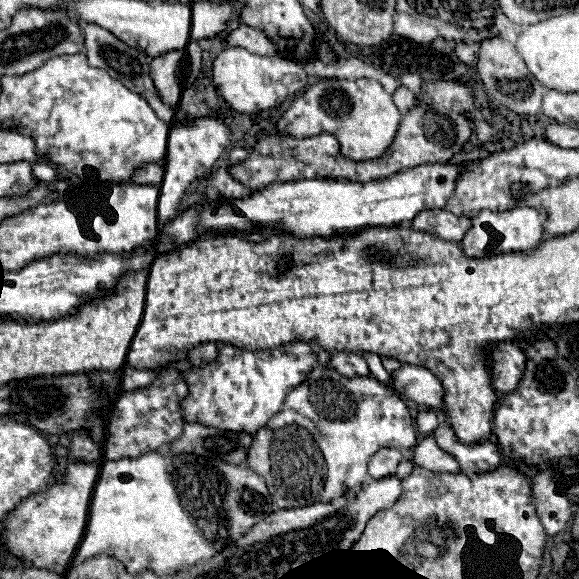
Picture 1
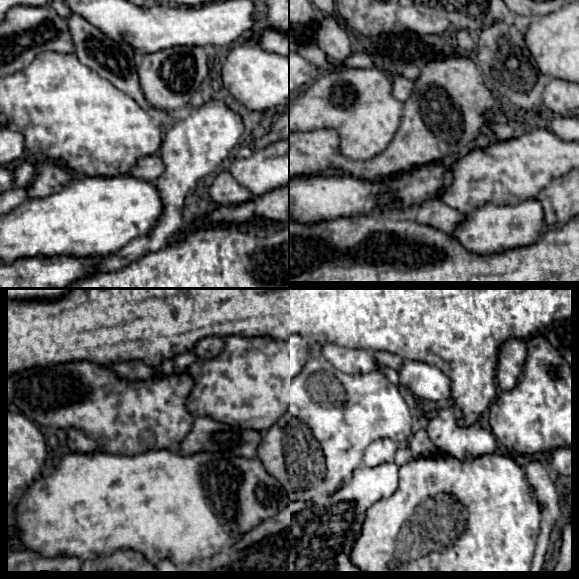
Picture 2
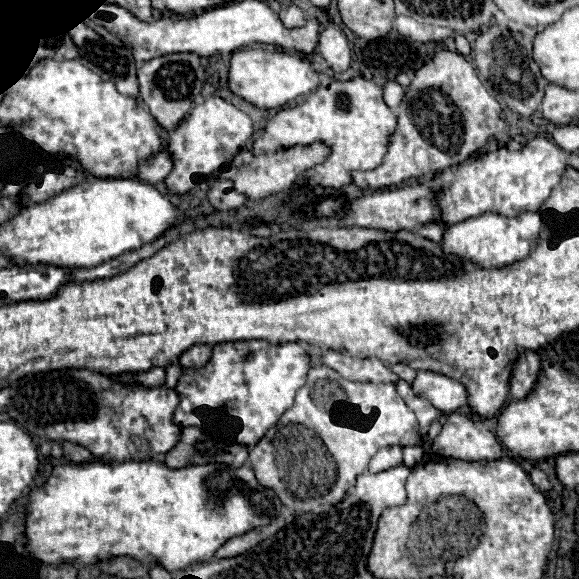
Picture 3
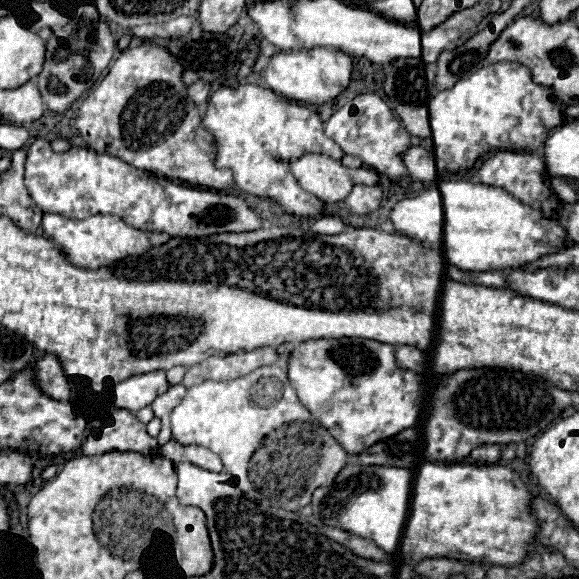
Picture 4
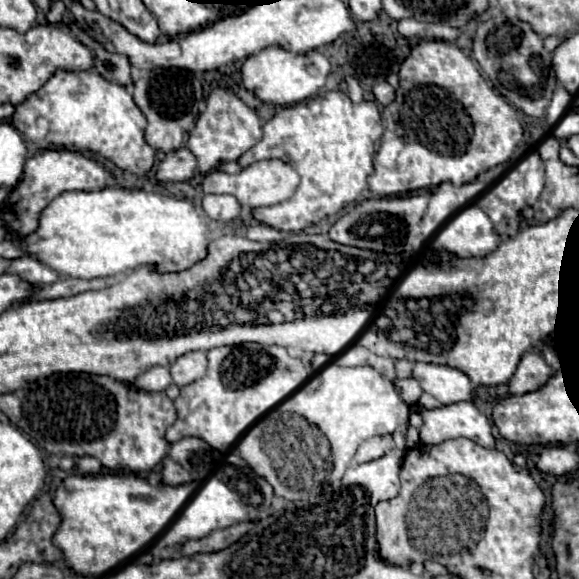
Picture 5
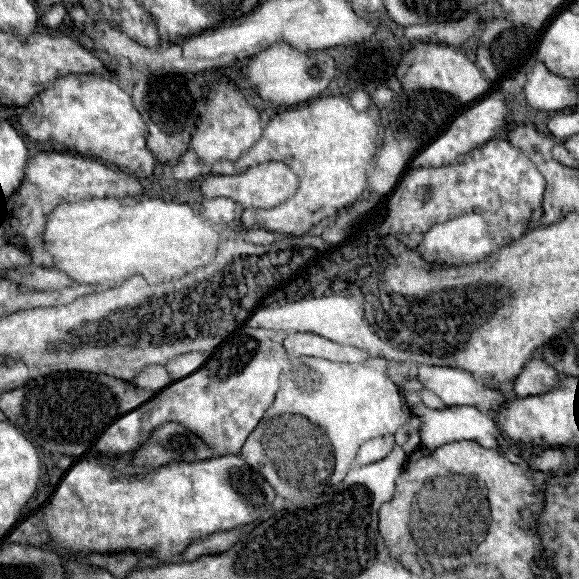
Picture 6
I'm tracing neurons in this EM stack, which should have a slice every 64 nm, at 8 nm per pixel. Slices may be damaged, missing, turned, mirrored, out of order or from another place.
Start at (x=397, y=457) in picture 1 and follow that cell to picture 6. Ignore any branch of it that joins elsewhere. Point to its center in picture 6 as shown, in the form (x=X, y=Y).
(x=376, y=450)

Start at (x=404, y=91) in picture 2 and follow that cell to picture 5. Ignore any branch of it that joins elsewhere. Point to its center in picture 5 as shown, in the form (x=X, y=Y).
(x=384, y=92)

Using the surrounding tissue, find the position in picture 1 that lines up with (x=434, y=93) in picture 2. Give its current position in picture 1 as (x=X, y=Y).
(x=427, y=101)

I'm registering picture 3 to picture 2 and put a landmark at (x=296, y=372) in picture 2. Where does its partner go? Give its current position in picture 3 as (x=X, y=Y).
(x=304, y=381)

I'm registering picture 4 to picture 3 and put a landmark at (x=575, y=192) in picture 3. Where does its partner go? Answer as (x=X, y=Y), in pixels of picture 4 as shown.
(x=6, y=192)

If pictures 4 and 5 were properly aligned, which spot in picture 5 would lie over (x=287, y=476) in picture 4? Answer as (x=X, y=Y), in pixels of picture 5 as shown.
(x=294, y=467)

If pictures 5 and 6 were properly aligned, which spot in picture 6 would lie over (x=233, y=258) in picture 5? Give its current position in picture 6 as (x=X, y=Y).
(x=235, y=260)

